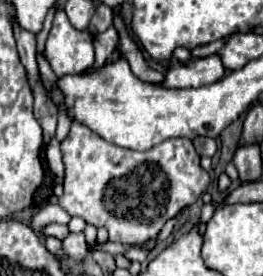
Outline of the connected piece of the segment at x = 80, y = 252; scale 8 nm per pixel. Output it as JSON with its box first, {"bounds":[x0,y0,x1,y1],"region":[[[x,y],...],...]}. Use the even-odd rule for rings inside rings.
{"bounds":[63,233,87,259],"region":[[[69,233],[63,239],[63,253],[67,257],[81,259],[87,255],[87,245],[85,245],[85,235],[83,233]]]}

